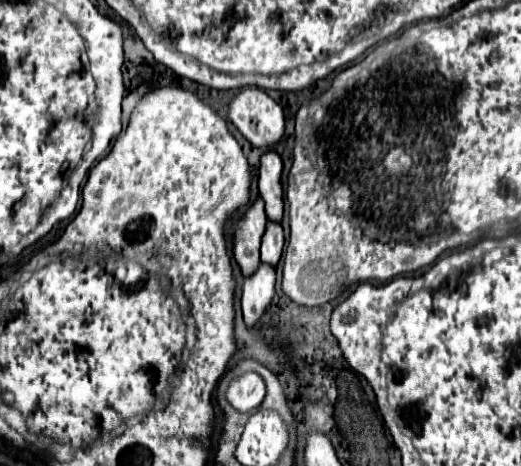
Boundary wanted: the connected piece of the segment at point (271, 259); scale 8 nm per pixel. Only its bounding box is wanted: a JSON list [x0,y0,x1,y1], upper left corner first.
[262,222,284,266]

